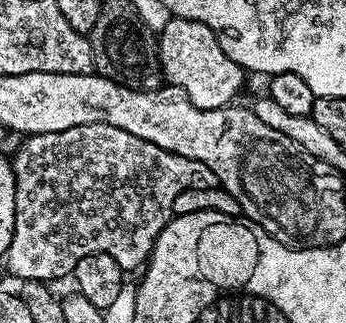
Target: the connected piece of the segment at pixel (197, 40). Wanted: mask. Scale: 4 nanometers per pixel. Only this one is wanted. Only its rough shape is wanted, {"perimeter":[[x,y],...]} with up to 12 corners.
{"perimeter":[[172,17],[159,67],[199,109],[232,104],[245,70],[205,23]]}

